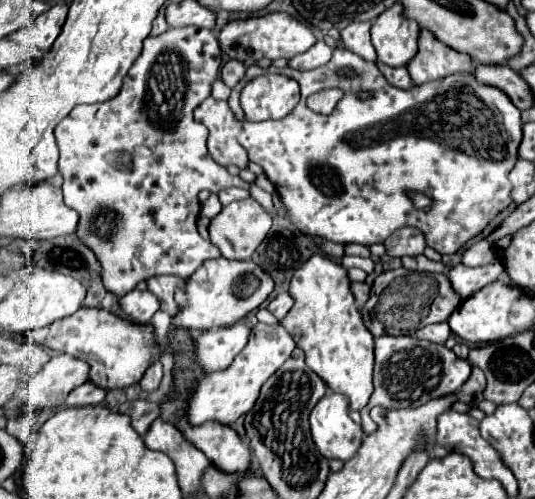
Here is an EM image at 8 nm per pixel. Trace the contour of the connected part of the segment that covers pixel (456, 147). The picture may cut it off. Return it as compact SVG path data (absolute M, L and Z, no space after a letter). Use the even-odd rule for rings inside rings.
M337 48L333 58L321 68L307 72L283 68L283 72L295 78L301 86L301 100L295 110L283 118L283 122L247 122L241 110L240 94L249 80L255 78L255 72L265 70L257 64L251 64L245 72L245 78L231 90L227 100L235 118L243 122L243 130L237 140L247 150L249 160L259 164L273 182L291 222L301 232L319 234L337 244L359 242L371 246L385 242L391 232L403 226L415 226L423 230L427 246L435 248L439 254L453 254L511 204L511 182L507 180L507 174L519 158L519 140L513 138L505 128L503 114L491 100L493 88L477 84L473 74L453 74L441 78L439 82L399 90L385 82L375 62L367 62L351 50ZM345 66L353 68L357 76L339 78L337 70ZM327 88L341 88L345 96L329 116L311 112L307 108L307 98ZM359 90L373 92L373 100L357 100L355 94ZM405 190L423 192L433 200L433 204L429 210L417 210L407 198Z

